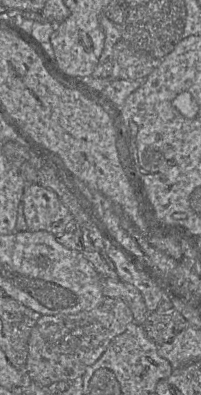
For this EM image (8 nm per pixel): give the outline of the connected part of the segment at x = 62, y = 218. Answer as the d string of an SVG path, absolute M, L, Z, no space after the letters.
M37 183L26 186L21 204L29 231L47 231L59 236L74 221L72 213L58 195Z

